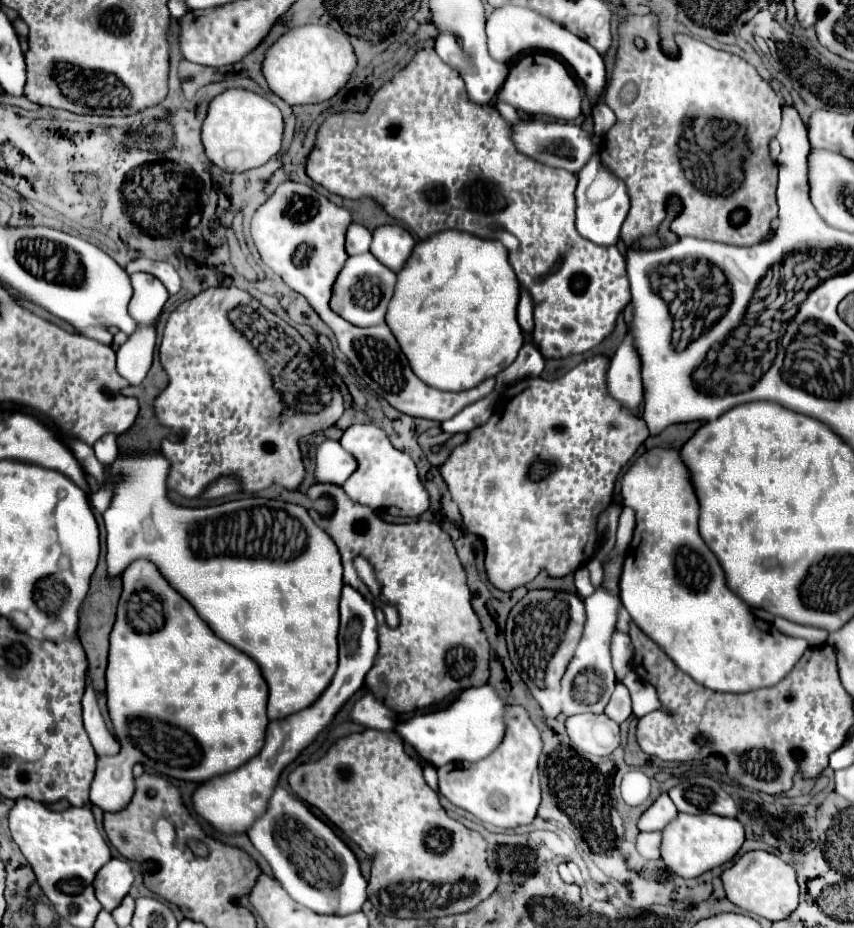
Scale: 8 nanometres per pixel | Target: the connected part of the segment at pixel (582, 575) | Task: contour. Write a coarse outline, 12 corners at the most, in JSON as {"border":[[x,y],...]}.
{"border":[[584,565],[576,571],[576,589],[582,599],[592,595],[590,573]]}

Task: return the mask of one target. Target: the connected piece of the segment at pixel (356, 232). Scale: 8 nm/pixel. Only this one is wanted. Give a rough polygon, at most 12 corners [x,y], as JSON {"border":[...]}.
{"border":[[352,223],[346,231],[346,253],[370,249],[372,233]]}

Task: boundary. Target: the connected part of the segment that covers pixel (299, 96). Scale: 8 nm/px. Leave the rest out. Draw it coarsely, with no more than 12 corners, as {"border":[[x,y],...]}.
{"border":[[286,31],[262,75],[288,105],[334,97],[356,57],[344,33]]}

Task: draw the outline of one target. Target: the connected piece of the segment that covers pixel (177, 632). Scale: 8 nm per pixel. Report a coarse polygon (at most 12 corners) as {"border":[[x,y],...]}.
{"border":[[148,559],[122,573],[106,699],[117,755],[198,783],[264,745],[268,685]]}

